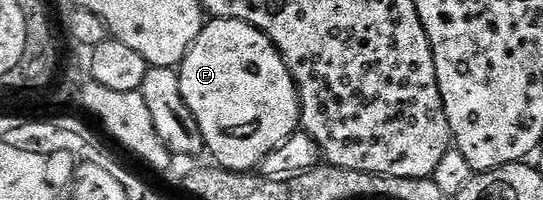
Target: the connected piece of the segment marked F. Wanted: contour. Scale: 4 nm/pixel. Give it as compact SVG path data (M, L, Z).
M230 18L206 21L195 44L181 62L179 73L183 100L187 100L187 108L195 112L195 120L199 120L199 128L203 131L205 149L210 155L213 153L212 161L221 169L256 171L267 155L275 152L275 148L279 148L292 134L298 133L301 101L297 95L297 85L283 56L259 28Z

